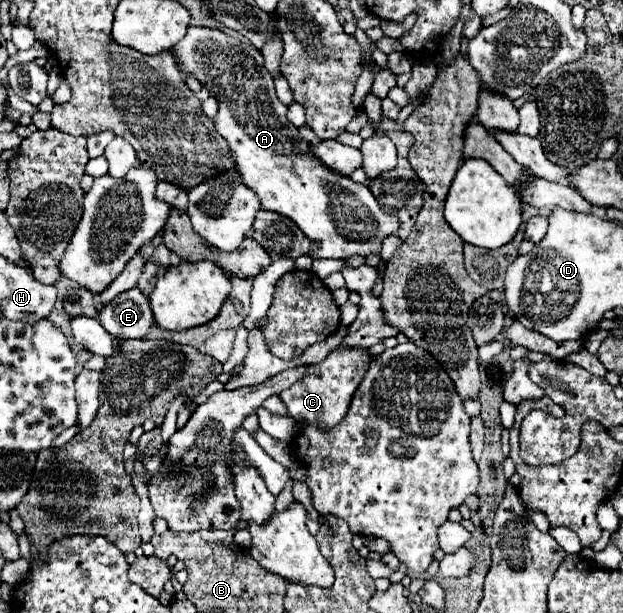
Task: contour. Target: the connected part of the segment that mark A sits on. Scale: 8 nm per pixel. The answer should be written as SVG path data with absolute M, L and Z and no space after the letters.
M191 26L185 38L179 44L175 44L173 54L179 58L181 66L191 76L195 76L207 90L211 90L217 96L219 114L215 116L215 128L229 142L229 148L237 162L237 172L241 174L245 184L257 194L261 208L283 214L289 220L293 220L301 228L301 232L311 240L309 256L313 260L343 258L355 254L367 258L369 254L381 252L381 242L399 230L399 218L383 212L379 202L365 184L357 184L347 176L339 176L327 170L327 166L319 166L319 160L311 158L309 144L303 140L295 140L301 136L299 132L291 130L293 126L285 116L287 108L275 96L273 76L267 72L263 56L255 46L239 38L227 36L219 30Z

